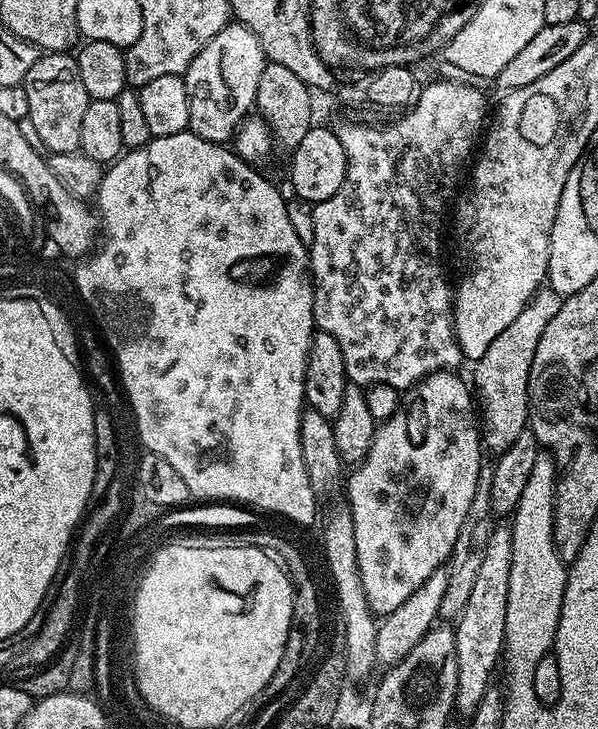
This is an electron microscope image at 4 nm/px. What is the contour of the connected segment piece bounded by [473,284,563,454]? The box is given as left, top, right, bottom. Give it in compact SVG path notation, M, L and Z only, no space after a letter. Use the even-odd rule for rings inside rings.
M547 284L541 285L521 314L494 338L486 354L475 363L476 384L474 378L473 381L480 418L485 428L482 440L487 449L489 447L494 450L493 453L499 454L508 450L518 435L527 431L530 420L528 415L530 366L533 365L534 353L544 329L550 319L558 314L562 304L562 296Z

